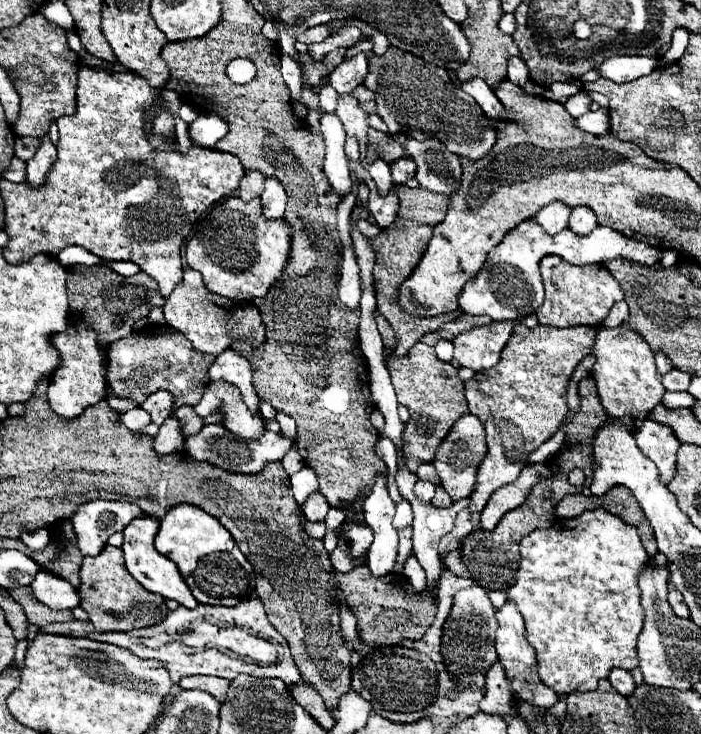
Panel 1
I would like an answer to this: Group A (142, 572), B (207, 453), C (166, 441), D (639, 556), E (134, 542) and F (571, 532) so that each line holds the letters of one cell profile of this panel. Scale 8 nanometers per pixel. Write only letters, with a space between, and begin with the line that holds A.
A E
B
C
D F

